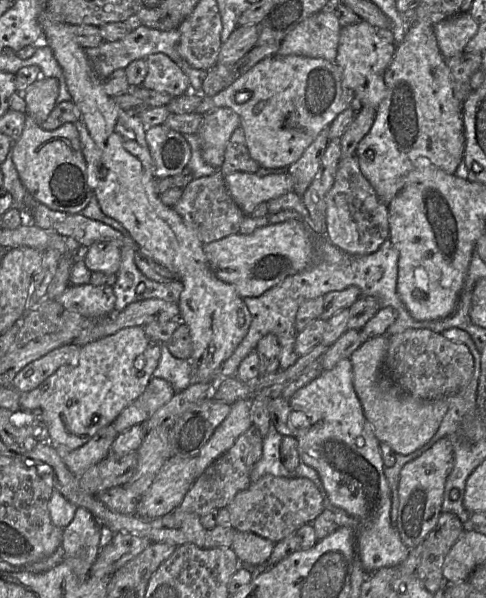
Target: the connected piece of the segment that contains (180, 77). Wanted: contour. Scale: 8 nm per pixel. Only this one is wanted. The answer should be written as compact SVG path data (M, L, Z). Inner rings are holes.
M156 53L145 58L147 74L141 87L166 93L173 98L188 93L189 78L166 54Z

